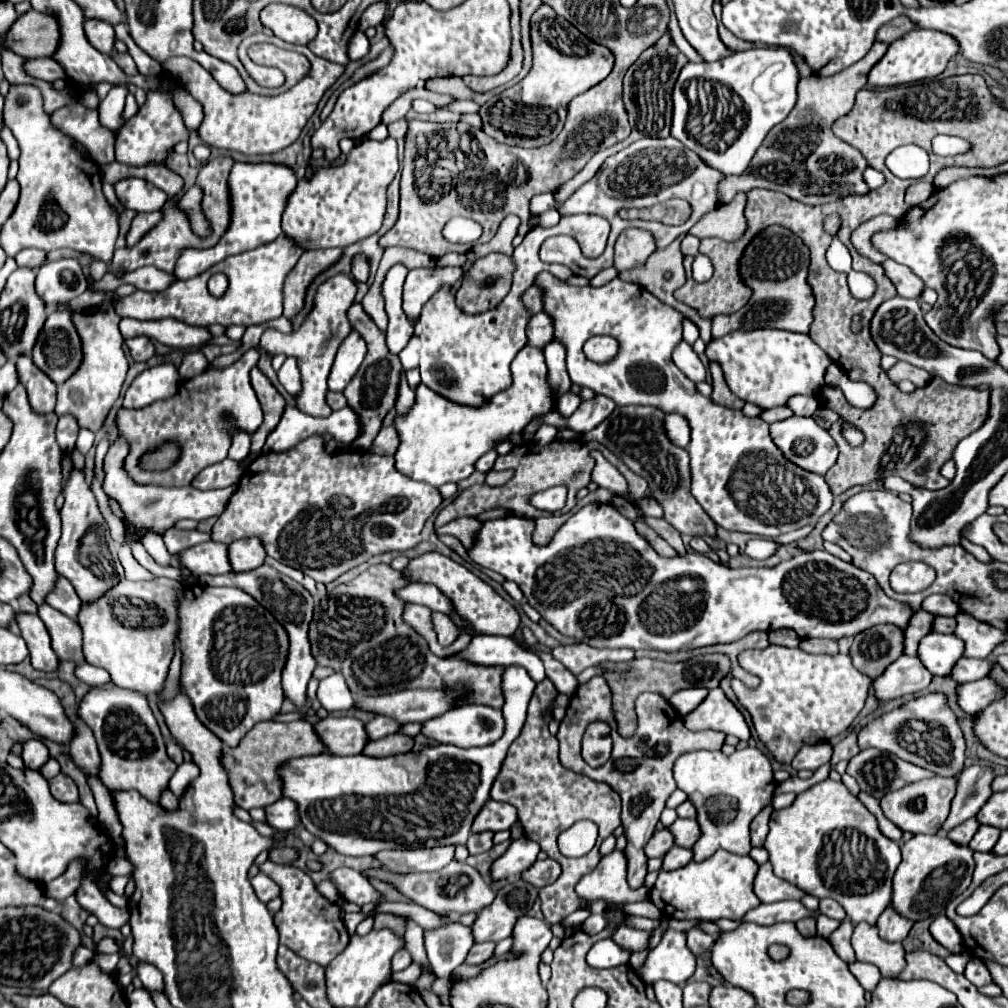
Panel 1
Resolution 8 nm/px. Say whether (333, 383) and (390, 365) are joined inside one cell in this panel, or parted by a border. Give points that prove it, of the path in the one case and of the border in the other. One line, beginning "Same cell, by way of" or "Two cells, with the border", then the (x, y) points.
Two cells, with the border (343, 393), (346, 386), (353, 380), (356, 372), (360, 369), (367, 354), (366, 341), (357, 330), (353, 329)

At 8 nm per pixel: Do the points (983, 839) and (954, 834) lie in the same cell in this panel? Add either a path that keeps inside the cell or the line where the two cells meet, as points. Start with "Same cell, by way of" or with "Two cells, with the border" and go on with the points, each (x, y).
Two cells, with the border (968, 846), (970, 840), (972, 840), (974, 834), (978, 831), (978, 828), (981, 825)

